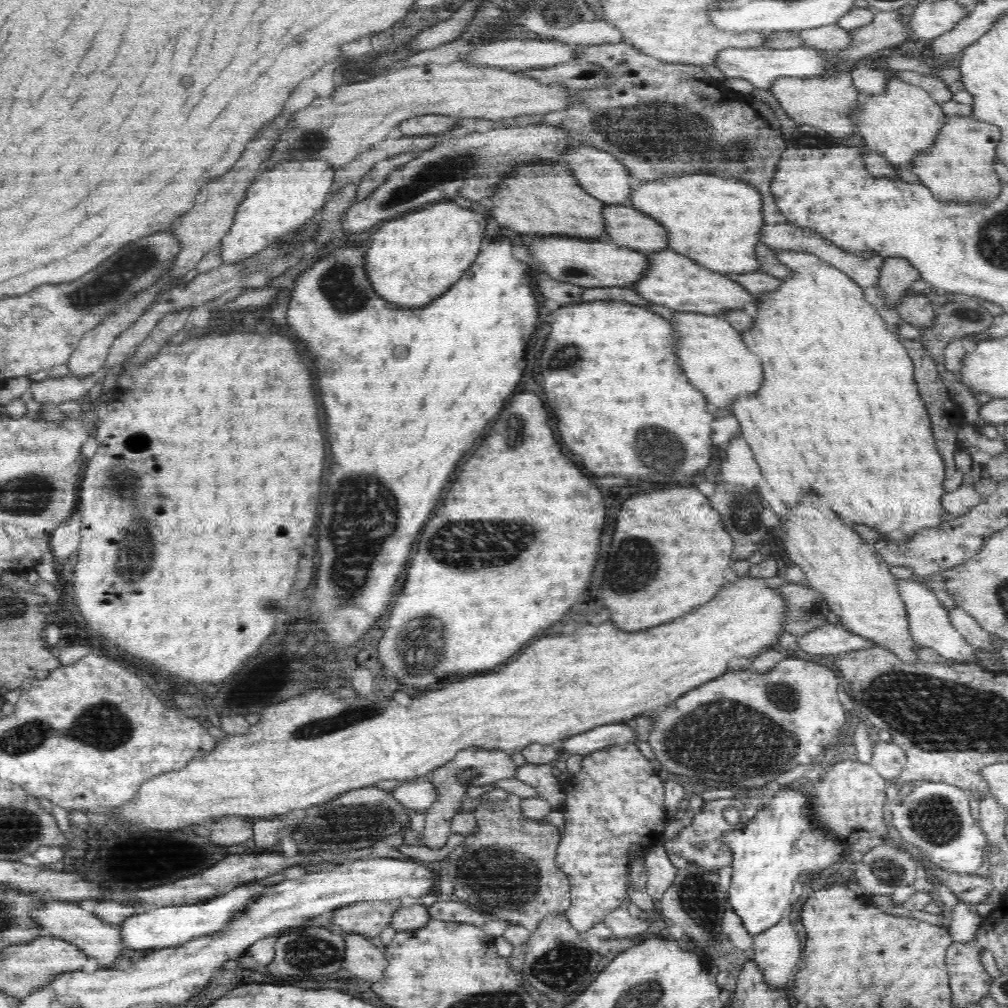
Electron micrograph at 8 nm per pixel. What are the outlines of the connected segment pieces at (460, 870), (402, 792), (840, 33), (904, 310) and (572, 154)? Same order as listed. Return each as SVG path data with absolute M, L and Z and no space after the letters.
M515 793L506 794L503 800L492 800L490 804L483 804L474 809L473 813L477 820L477 826L479 831L475 835L467 835L463 843L457 846L446 858L446 864L444 870L447 872L449 879L454 884L453 898L460 900L466 904L472 904L476 910L479 910L487 917L492 917L499 920L507 920L514 922L515 924L526 927L526 930L530 930L532 933L535 931L535 927L538 926L540 919L546 915L560 915L564 914L567 907L571 905L571 884L565 871L562 871L557 865L558 858L558 845L562 842L562 828L558 828L554 825L554 822L550 822L550 818L528 818L524 816L524 813L520 811L522 798Z
M431 781L402 783L393 790L392 796L402 807L406 809L414 809L417 811L424 811L430 808L431 804L435 802L436 790Z
M836 24L796 31L796 33L803 40L803 45L827 50L832 54L850 46L850 31L840 28Z
M910 291L896 307L897 313L906 323L916 329L930 329L936 321L934 304L923 295L916 295Z
M578 145L577 148L569 149L564 154L564 164L577 177L582 189L606 205L624 205L630 202L639 183L621 159L596 147Z

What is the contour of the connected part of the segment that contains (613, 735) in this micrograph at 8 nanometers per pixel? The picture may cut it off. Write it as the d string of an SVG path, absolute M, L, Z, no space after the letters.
M624 722L605 724L564 739L562 746L564 752L569 755L590 754L616 744L633 743L636 746L637 741L640 740L635 737L635 732L636 730L631 729Z

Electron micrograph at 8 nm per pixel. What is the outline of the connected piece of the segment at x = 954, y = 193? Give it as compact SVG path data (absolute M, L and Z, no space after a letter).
M972 116L946 118L948 121L937 135L936 144L912 162L916 167L912 171L932 191L934 197L942 202L989 204L1004 189L994 169L994 162L998 159L997 145L1001 142L1001 130Z

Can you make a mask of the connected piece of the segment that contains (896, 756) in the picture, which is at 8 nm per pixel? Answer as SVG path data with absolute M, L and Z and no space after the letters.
M874 740L874 752L870 762L870 766L882 776L882 778L896 778L904 766L907 764L907 757L904 750L893 740L890 742L882 742Z

